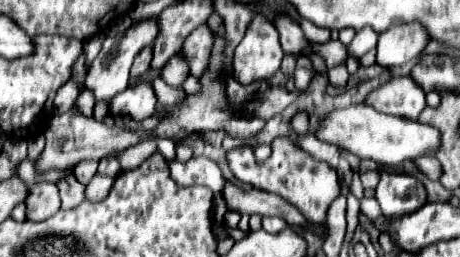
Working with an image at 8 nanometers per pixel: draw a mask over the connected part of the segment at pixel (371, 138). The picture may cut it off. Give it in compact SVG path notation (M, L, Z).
M357 104L349 108L339 108L327 112L317 130L313 132L317 140L343 148L359 158L375 160L383 166L397 166L405 160L415 160L421 154L435 154L439 150L439 132L427 124L419 124L409 118L391 118L387 114L379 114L371 106Z

